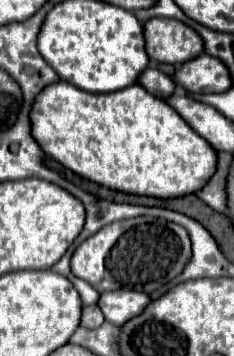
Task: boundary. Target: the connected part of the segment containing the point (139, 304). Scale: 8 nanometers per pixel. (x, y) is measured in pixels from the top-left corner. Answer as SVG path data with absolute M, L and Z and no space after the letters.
M121 289L121 291L107 291L101 293L99 307L105 315L105 321L121 327L129 317L137 317L137 313L145 311L145 305L149 305L151 297L147 293L137 293L133 289Z

